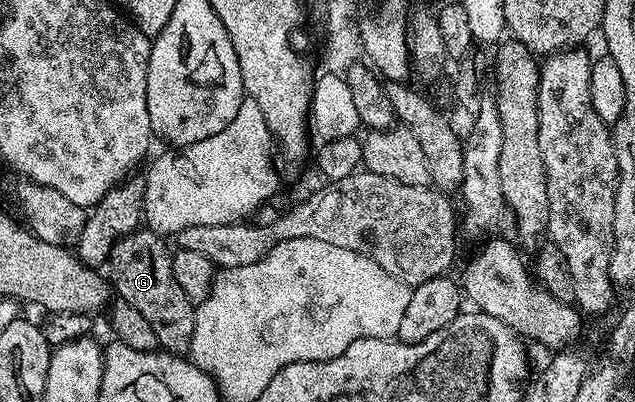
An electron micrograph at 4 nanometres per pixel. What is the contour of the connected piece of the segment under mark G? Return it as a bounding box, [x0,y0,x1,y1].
[105,226,195,354]

